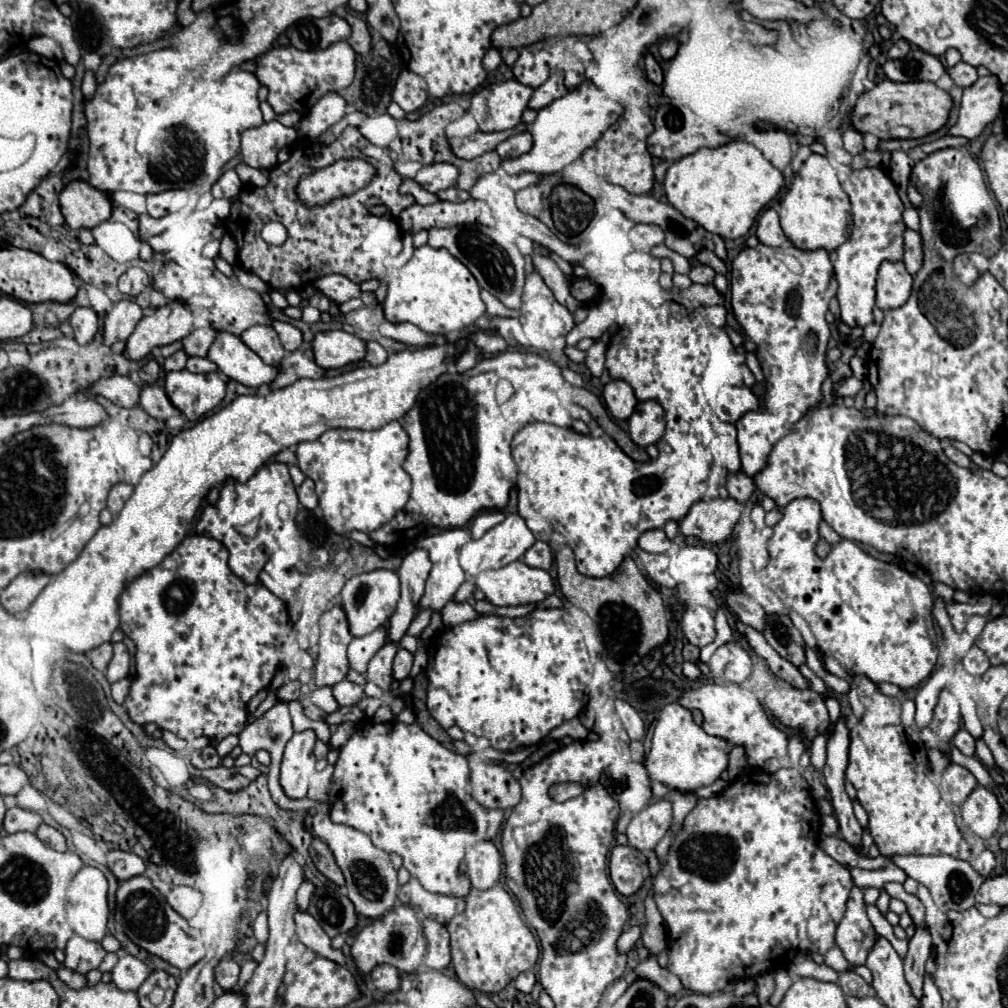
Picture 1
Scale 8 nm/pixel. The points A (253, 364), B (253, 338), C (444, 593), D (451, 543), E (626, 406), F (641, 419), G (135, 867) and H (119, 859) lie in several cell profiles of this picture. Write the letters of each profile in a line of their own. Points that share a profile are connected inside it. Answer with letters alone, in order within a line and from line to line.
A
B
C D
E
F
G H

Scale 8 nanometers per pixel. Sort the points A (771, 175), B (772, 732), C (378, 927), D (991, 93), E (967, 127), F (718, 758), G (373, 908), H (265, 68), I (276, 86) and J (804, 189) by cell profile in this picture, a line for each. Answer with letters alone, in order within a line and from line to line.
A
B
C
D E
F
G
H I
J

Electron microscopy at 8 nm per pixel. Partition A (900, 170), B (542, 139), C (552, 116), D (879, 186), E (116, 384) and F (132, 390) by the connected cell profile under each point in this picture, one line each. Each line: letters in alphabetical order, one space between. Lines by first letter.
A
B C
D
E F

